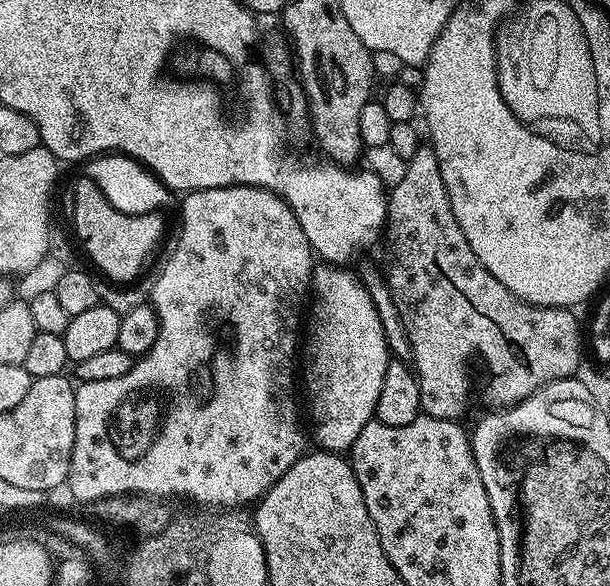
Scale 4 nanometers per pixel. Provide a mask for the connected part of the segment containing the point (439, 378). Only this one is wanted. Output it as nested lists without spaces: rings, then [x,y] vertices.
[[[421,144],[414,156],[406,161],[403,181],[395,184],[387,194],[389,213],[385,219],[383,231],[383,246],[385,242],[385,262],[383,261],[383,273],[391,296],[395,300],[395,308],[399,308],[399,316],[403,320],[403,328],[411,340],[412,367],[417,375],[417,383],[421,389],[421,408],[431,418],[464,419],[472,402],[482,402],[485,408],[504,408],[522,402],[527,396],[531,396],[540,386],[546,386],[557,378],[571,378],[578,373],[577,365],[581,362],[581,326],[572,309],[560,306],[532,306],[509,293],[483,264],[471,252],[471,244],[467,244],[467,236],[463,236],[463,228],[459,228],[459,220],[455,220],[455,212],[451,212],[451,200],[447,196],[447,184],[443,184],[443,172],[439,172],[439,160],[435,156],[432,145]]]

